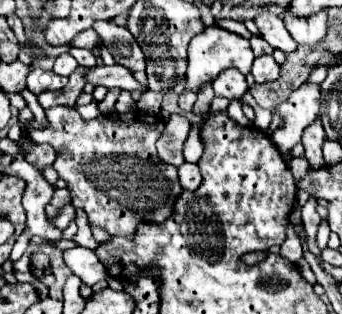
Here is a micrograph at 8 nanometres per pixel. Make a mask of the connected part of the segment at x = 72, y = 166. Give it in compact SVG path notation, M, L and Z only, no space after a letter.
M54 106L46 110L48 128L32 130L32 140L42 144L48 142L56 148L58 158L54 168L62 180L68 182L68 190L72 196L72 206L84 210L88 214L90 224L104 226L112 236L132 236L136 232L136 224L154 222L160 224L174 212L174 202L182 194L182 186L178 182L178 170L174 166L158 160L156 140L164 130L164 122L156 114L146 114L140 110L132 112L112 112L100 114L94 120L82 120L80 114L70 106Z

